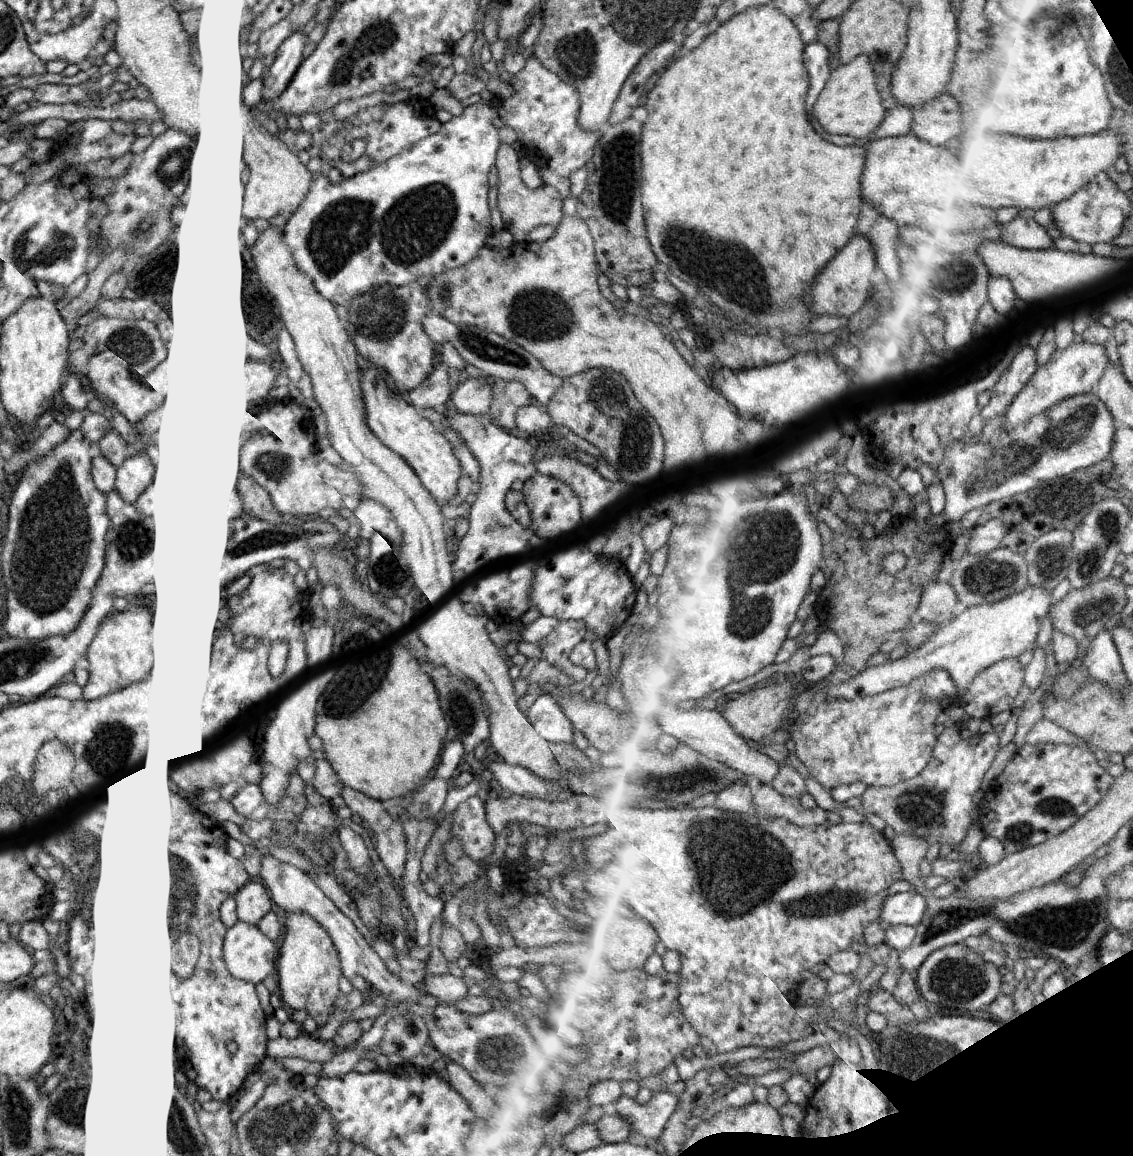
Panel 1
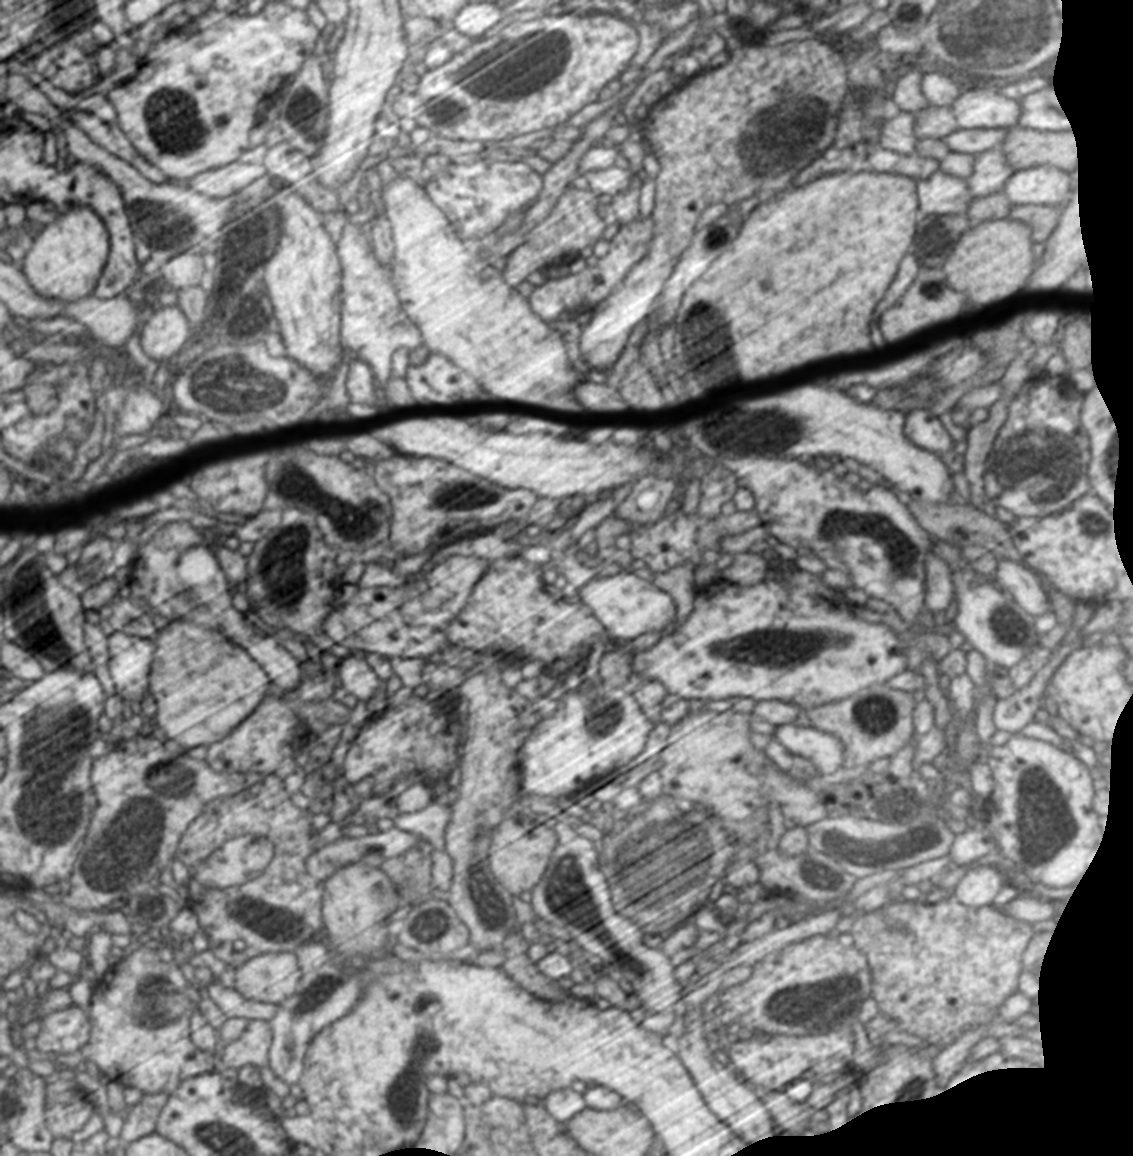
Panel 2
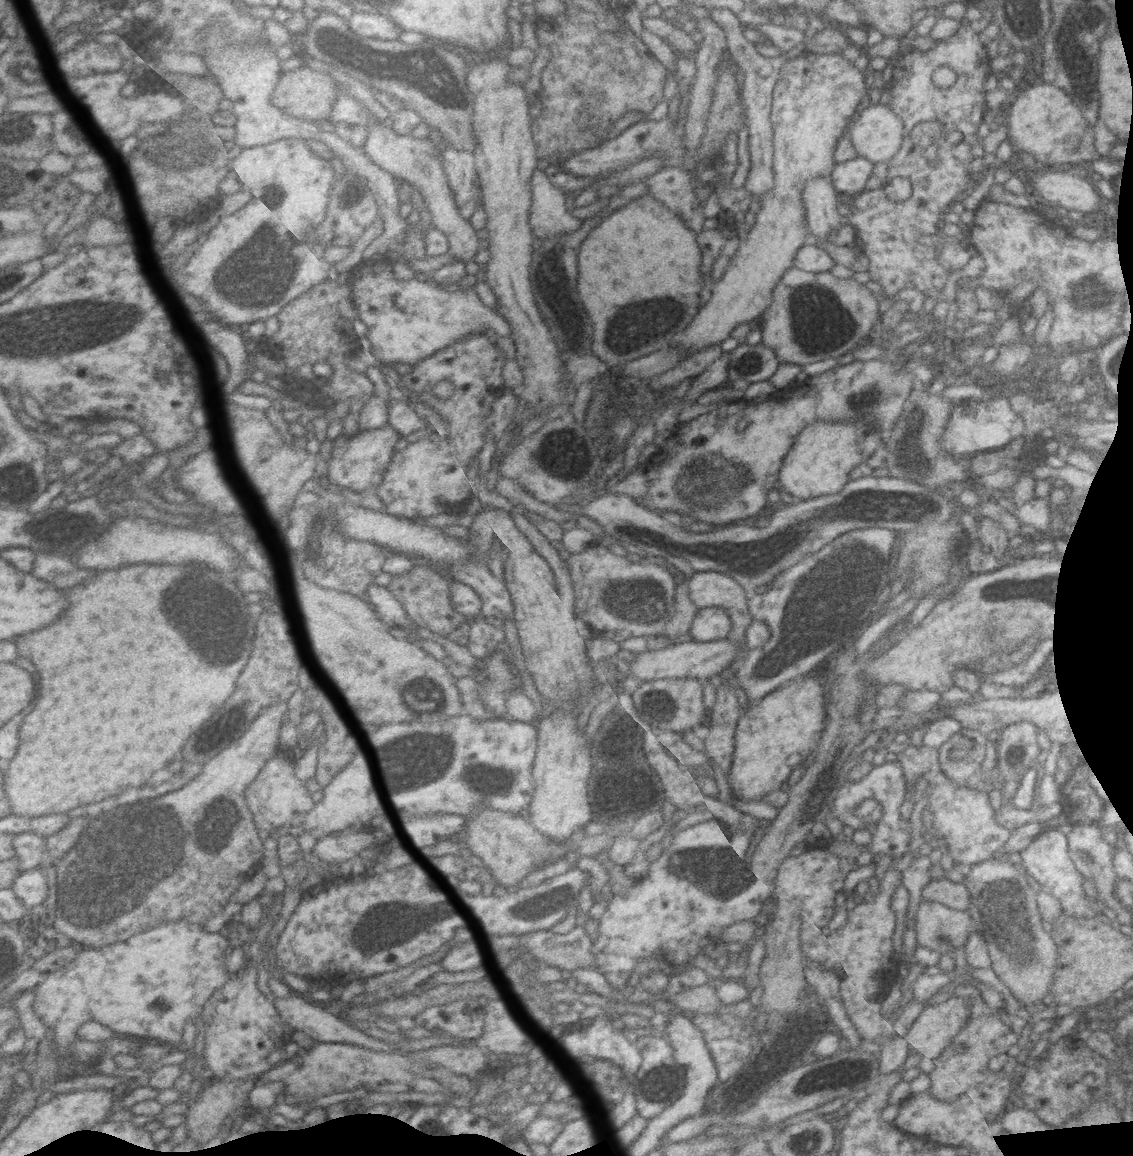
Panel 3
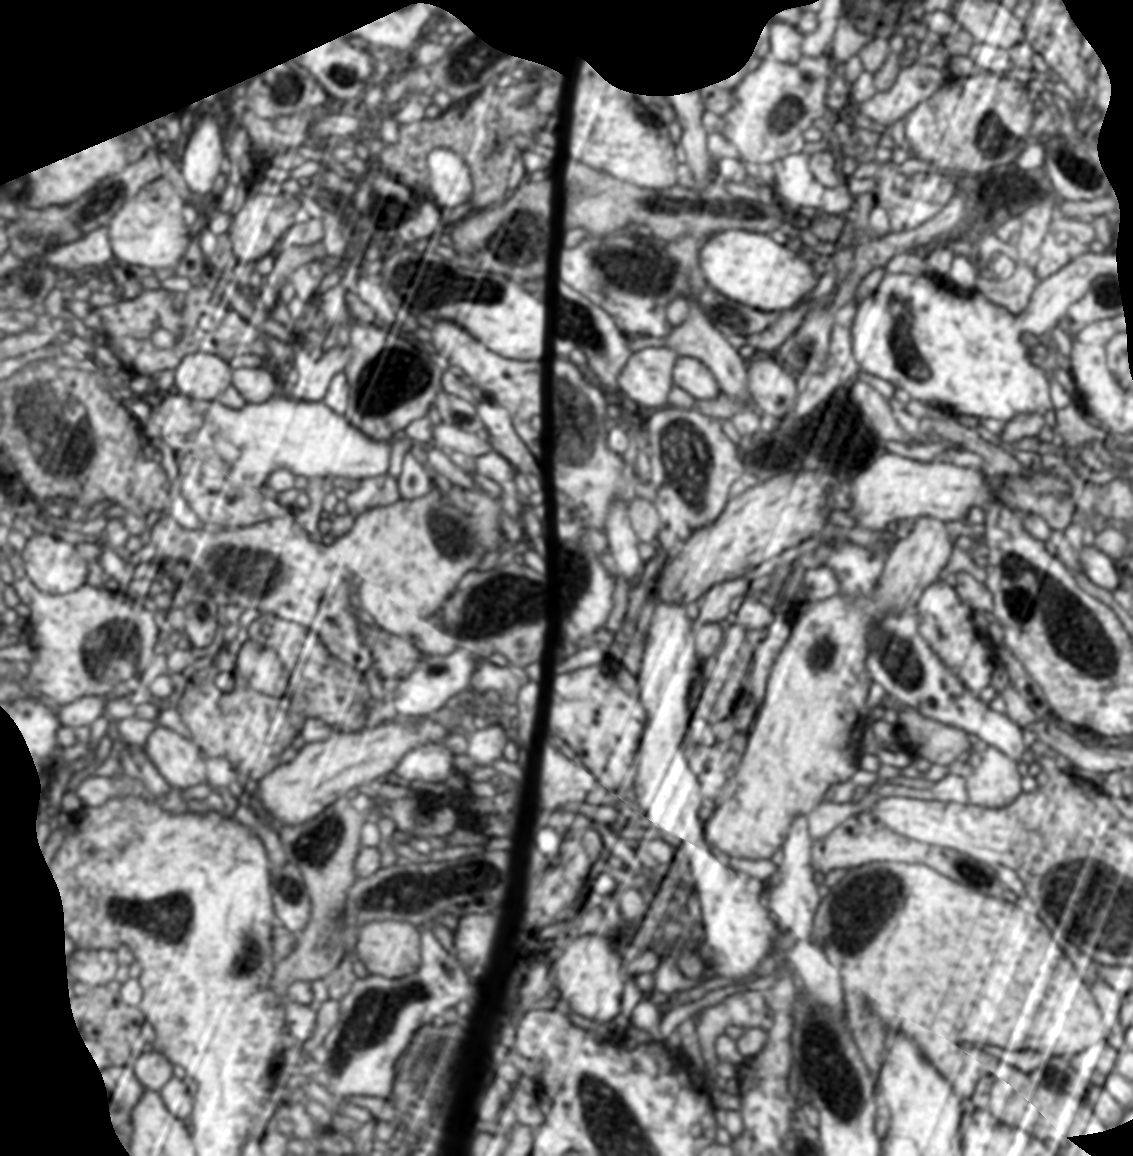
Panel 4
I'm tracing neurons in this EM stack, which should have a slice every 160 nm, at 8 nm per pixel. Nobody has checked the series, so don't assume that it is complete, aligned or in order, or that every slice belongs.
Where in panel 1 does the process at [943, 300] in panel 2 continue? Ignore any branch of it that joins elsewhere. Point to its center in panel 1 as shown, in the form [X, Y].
[853, 105]

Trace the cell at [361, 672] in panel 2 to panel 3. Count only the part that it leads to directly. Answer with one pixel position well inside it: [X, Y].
[410, 159]

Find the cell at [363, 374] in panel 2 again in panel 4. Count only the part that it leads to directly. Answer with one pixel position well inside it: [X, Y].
[713, 608]

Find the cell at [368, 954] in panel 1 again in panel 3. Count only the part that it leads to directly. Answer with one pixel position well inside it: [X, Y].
[821, 219]

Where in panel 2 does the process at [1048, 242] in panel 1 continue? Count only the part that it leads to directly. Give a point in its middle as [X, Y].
[924, 428]

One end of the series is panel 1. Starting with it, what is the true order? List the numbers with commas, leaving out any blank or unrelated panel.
1, 3, 4, 2

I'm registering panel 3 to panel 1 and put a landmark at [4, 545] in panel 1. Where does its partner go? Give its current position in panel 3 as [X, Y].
[876, 610]

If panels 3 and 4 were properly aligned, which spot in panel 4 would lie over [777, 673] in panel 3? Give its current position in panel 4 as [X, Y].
[712, 295]

